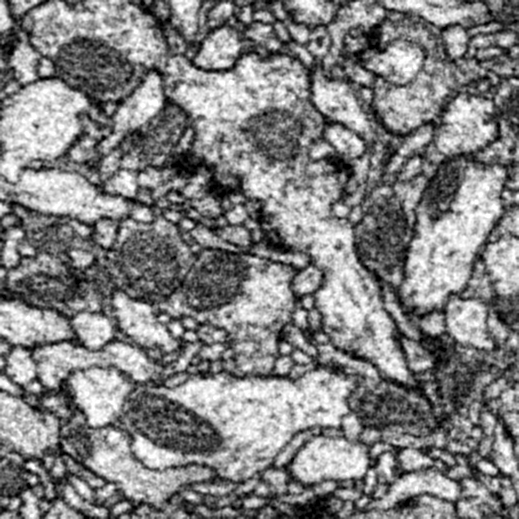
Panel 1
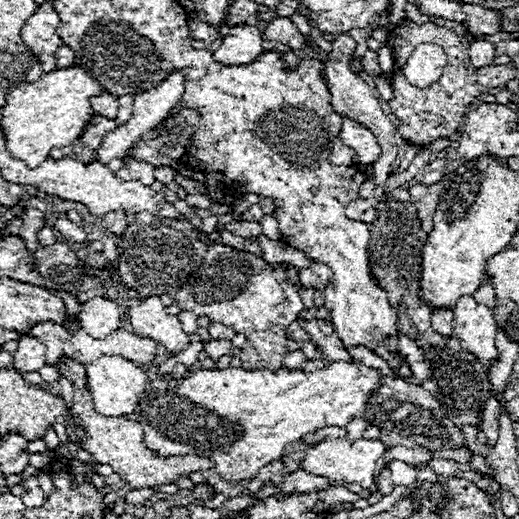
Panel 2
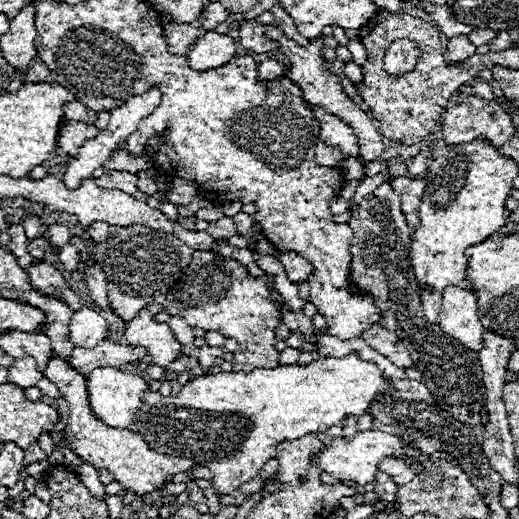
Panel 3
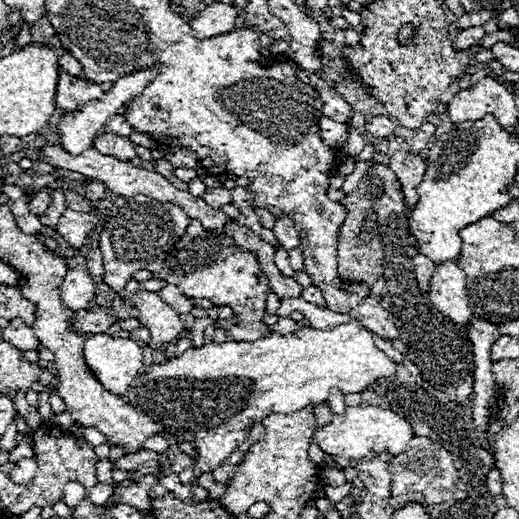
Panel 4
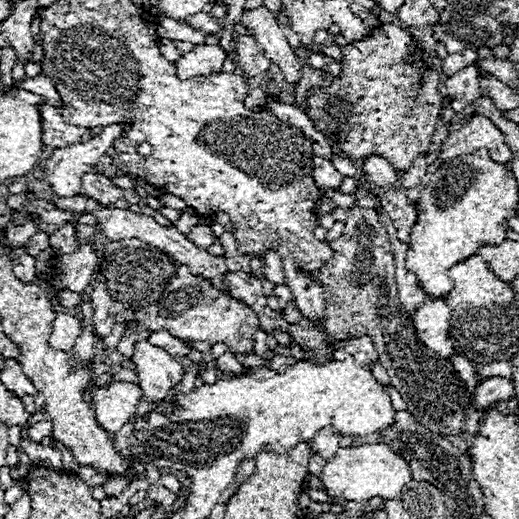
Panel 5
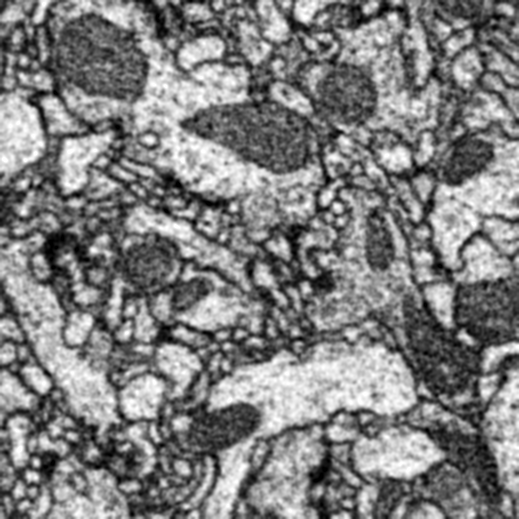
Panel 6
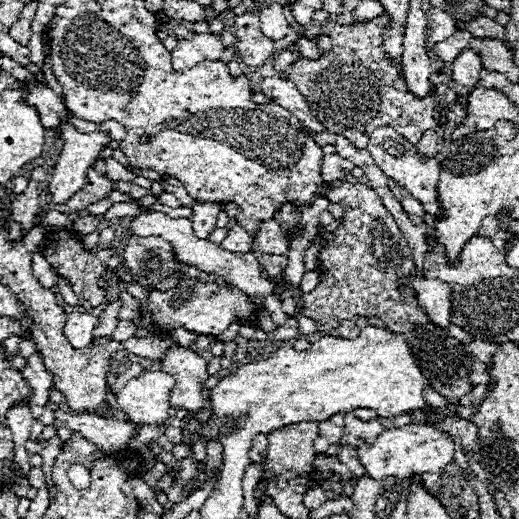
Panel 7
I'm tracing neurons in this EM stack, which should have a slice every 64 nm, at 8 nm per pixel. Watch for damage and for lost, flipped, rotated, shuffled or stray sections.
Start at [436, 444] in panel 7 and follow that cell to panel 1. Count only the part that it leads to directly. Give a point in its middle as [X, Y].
[322, 459]

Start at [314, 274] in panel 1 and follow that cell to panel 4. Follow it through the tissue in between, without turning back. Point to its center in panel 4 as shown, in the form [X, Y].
[290, 239]

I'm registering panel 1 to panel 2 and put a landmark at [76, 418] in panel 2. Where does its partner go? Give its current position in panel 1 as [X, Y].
[71, 430]

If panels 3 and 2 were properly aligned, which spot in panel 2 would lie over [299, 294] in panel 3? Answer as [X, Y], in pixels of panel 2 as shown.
[311, 294]

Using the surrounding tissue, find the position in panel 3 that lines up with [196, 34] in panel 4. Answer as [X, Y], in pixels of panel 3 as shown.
[190, 65]

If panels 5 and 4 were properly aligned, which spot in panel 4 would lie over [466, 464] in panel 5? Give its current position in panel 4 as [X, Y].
[473, 424]

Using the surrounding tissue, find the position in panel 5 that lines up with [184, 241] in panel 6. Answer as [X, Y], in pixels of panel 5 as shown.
[173, 251]

